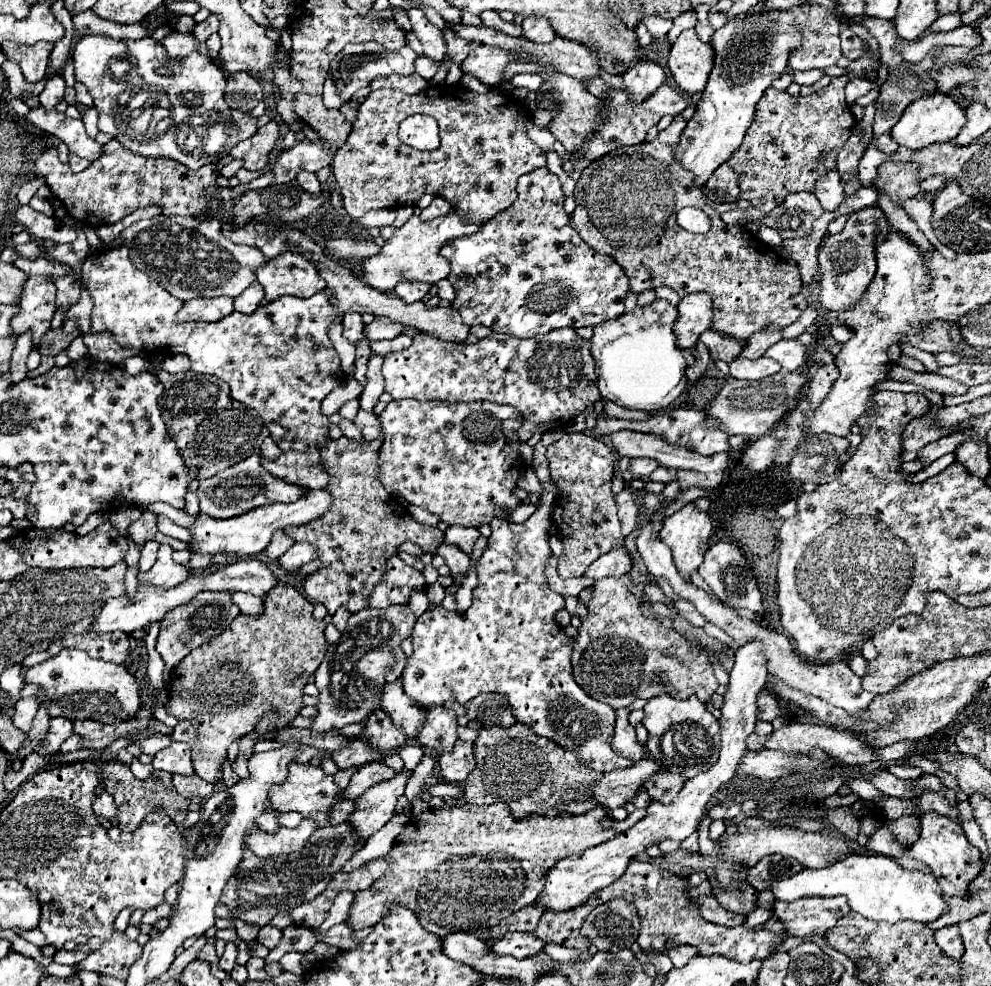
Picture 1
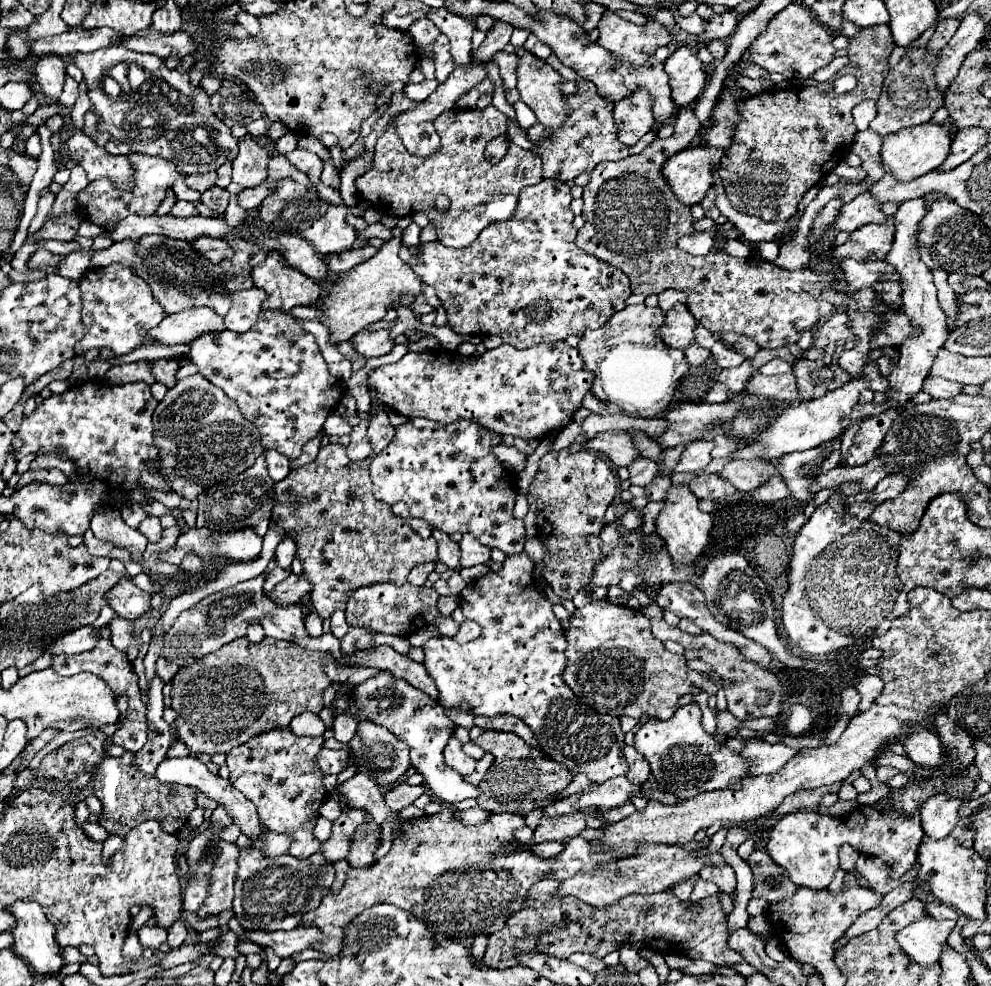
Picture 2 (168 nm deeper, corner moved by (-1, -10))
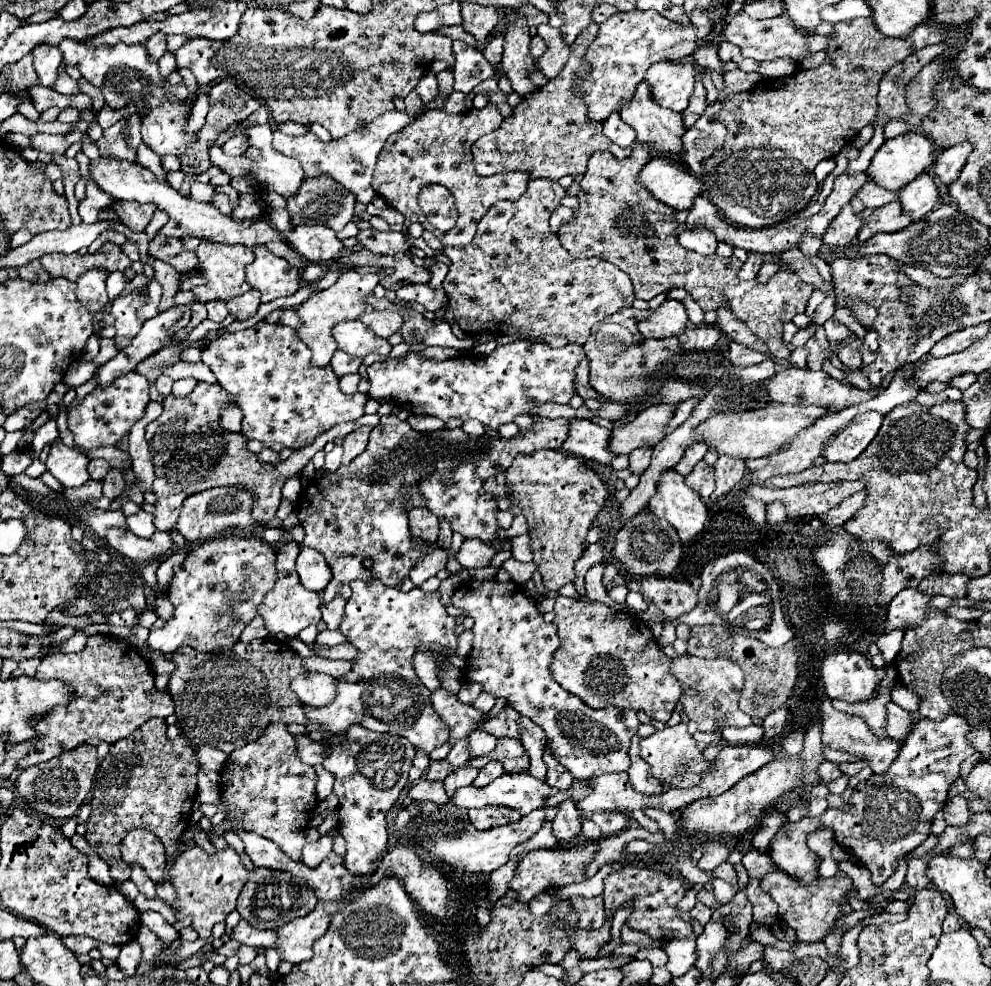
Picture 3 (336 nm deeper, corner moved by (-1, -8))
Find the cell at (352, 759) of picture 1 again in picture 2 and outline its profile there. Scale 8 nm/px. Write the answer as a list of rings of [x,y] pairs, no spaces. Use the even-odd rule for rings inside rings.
[[[322,748],[320,754],[316,756],[316,764],[324,774],[340,774],[350,760],[350,752],[348,750],[328,750]]]

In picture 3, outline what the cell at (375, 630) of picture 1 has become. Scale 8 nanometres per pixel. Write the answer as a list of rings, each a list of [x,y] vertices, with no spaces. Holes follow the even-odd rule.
[[[322,630],[322,632],[318,632],[318,636],[316,636],[316,642],[318,644],[324,644],[324,646],[336,646],[336,644],[342,644],[346,638],[344,638],[344,634],[342,632],[332,632],[332,630]]]

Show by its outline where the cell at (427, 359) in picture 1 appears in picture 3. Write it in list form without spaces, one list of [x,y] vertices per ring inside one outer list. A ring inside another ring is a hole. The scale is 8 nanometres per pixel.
[[[514,340],[498,346],[488,358],[460,356],[446,362],[432,362],[420,360],[410,352],[404,362],[386,360],[368,366],[368,396],[394,400],[398,408],[408,410],[410,414],[428,414],[440,420],[476,418],[484,426],[496,430],[506,422],[514,422],[518,414],[528,414],[538,404],[568,404],[576,394],[574,368],[584,356],[582,346],[578,344],[550,348],[544,342],[532,340]]]

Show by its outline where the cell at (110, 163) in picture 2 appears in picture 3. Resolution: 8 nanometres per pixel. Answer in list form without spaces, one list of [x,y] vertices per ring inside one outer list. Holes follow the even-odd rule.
[[[98,158],[94,162],[90,162],[90,172],[92,172],[92,178],[94,182],[108,194],[112,194],[116,200],[134,200],[134,202],[140,202],[140,204],[156,204],[158,210],[166,212],[170,216],[170,222],[162,228],[158,234],[162,236],[170,236],[170,238],[186,238],[186,236],[192,236],[192,238],[202,238],[202,240],[208,240],[208,242],[226,242],[226,244],[244,244],[248,248],[260,244],[260,246],[266,246],[272,254],[284,258],[292,268],[302,268],[302,256],[296,254],[296,250],[292,250],[282,234],[278,230],[274,230],[268,222],[254,222],[250,228],[244,228],[240,220],[232,220],[230,216],[224,216],[220,214],[212,204],[202,204],[202,202],[194,202],[192,198],[184,198],[182,194],[178,194],[168,182],[160,182],[148,168],[144,168],[142,164],[130,164],[130,162],[120,162],[120,160],[108,160],[108,158]]]

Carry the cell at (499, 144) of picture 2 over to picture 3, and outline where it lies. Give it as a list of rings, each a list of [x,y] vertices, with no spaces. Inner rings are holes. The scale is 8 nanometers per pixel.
[[[592,22],[586,30],[578,34],[570,46],[570,56],[562,72],[550,80],[546,86],[538,88],[536,94],[522,98],[518,106],[512,108],[512,116],[504,118],[498,130],[478,138],[472,146],[474,168],[480,176],[494,176],[508,170],[528,172],[530,178],[560,180],[562,176],[584,174],[588,158],[596,150],[606,150],[610,140],[602,134],[600,122],[590,122],[586,118],[586,106],[580,94],[572,94],[572,74],[582,70],[582,56],[586,48],[598,34],[598,24]]]

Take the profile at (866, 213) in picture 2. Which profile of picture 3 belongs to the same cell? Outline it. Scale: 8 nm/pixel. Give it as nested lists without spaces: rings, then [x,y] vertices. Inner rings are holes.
[[[844,206],[840,214],[830,222],[828,230],[824,232],[822,242],[828,246],[848,246],[856,238],[858,230],[864,226],[866,220],[860,220],[852,206]]]

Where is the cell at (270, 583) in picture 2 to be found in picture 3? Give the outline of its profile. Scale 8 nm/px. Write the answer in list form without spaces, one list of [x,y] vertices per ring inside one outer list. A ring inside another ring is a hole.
[[[234,534],[196,546],[186,560],[174,568],[174,578],[168,584],[166,596],[176,608],[174,618],[168,620],[162,630],[152,630],[146,644],[164,654],[190,644],[190,640],[196,640],[198,652],[216,652],[234,646],[244,626],[256,616],[256,608],[264,594],[276,582],[274,551],[261,538]]]

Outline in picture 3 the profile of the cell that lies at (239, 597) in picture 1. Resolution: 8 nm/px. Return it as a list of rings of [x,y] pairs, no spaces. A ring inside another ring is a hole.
[[[256,616],[256,618],[252,618],[252,622],[244,628],[244,632],[242,632],[242,636],[240,636],[240,642],[252,642],[252,640],[256,640],[256,638],[266,638],[268,636],[268,632],[266,632],[266,628],[264,628],[264,620],[260,618],[260,616]]]

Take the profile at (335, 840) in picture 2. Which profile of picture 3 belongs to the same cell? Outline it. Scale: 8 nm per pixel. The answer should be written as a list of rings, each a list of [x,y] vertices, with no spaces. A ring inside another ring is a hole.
[[[322,836],[312,844],[306,844],[302,850],[302,862],[310,868],[316,868],[332,852],[332,836]]]

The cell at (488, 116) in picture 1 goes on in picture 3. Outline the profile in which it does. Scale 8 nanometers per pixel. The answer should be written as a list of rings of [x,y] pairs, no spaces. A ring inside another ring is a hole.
[[[488,104],[482,110],[472,108],[466,114],[446,114],[442,110],[428,110],[412,126],[406,126],[400,134],[394,134],[388,138],[386,146],[382,148],[378,162],[374,166],[374,176],[372,176],[372,188],[376,194],[384,196],[392,208],[402,212],[408,220],[416,222],[416,214],[422,212],[418,206],[418,192],[426,184],[442,184],[446,186],[454,198],[456,198],[456,208],[458,208],[458,222],[450,232],[440,232],[432,228],[430,224],[424,222],[426,230],[436,234],[444,246],[466,246],[472,242],[476,234],[476,224],[482,220],[482,216],[488,212],[492,204],[498,200],[516,200],[526,192],[528,184],[528,174],[524,172],[504,172],[496,176],[482,178],[474,172],[472,166],[472,144],[484,136],[486,132],[492,132],[500,126],[502,114],[498,112],[496,106]]]

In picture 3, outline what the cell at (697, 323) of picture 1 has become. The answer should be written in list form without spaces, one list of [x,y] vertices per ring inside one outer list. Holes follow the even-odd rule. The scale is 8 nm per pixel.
[[[664,300],[652,314],[644,320],[638,322],[638,330],[644,338],[668,338],[676,336],[686,328],[688,316],[678,300]]]

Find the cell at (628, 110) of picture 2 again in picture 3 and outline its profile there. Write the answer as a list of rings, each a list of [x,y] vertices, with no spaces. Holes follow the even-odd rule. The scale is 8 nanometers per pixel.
[[[612,114],[612,116],[604,122],[604,134],[606,134],[614,144],[618,144],[620,148],[632,146],[632,144],[634,144],[634,138],[636,138],[634,130],[632,130],[626,122],[622,122],[618,114]]]

